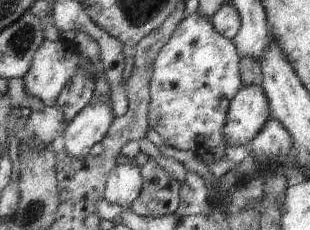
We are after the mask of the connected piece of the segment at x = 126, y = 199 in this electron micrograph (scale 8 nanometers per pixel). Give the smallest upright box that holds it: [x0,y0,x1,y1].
[104,163,143,207]

